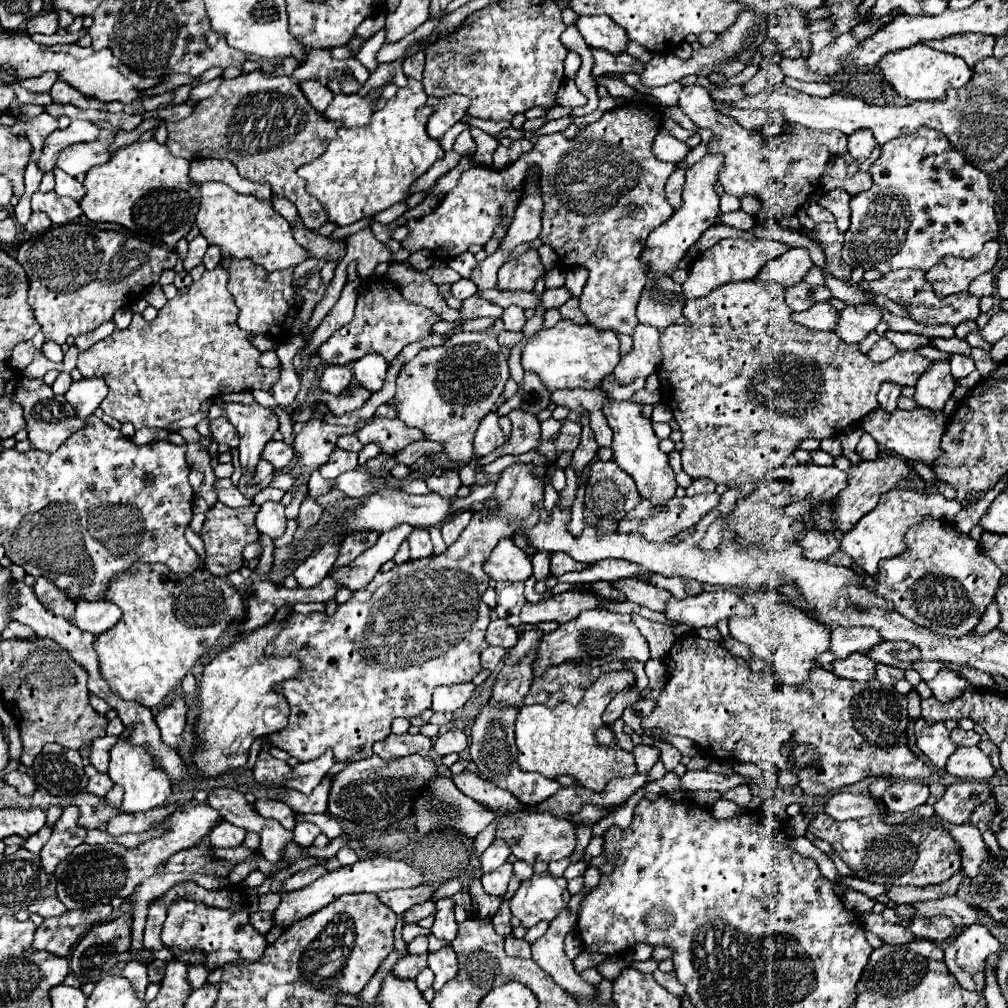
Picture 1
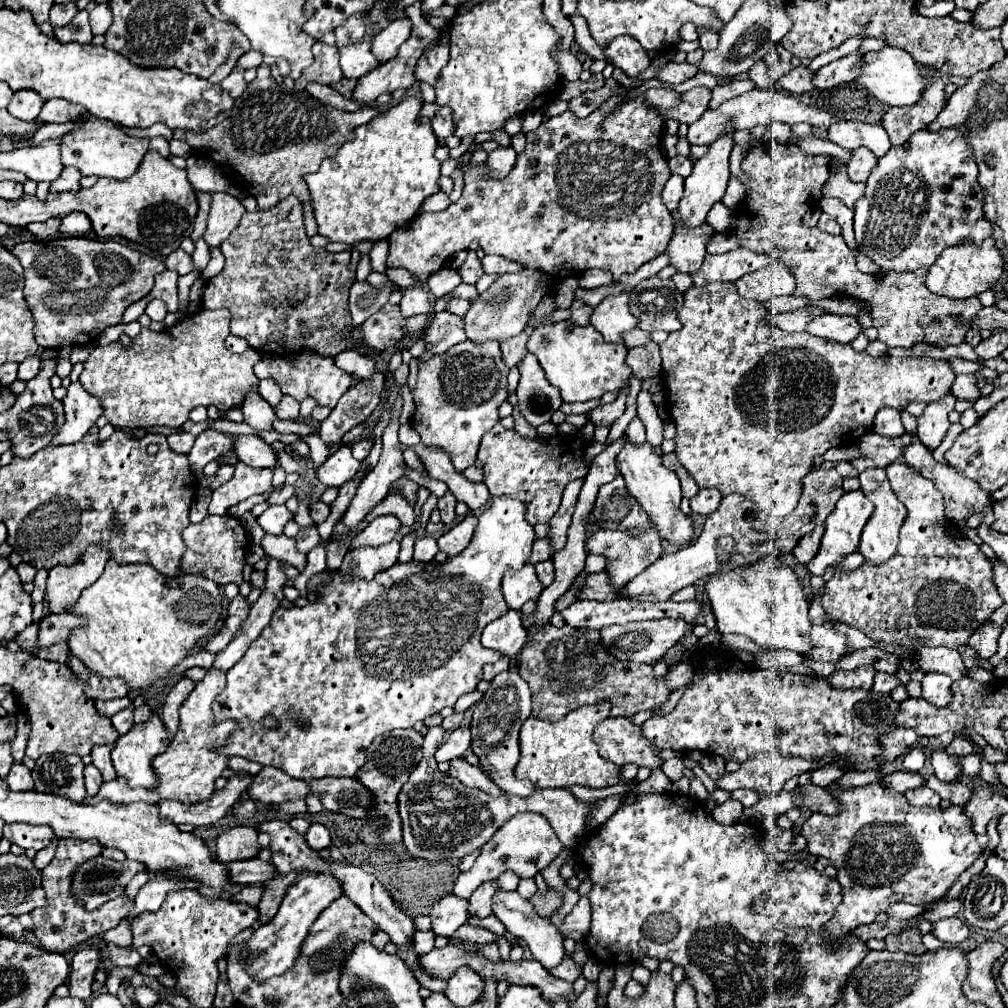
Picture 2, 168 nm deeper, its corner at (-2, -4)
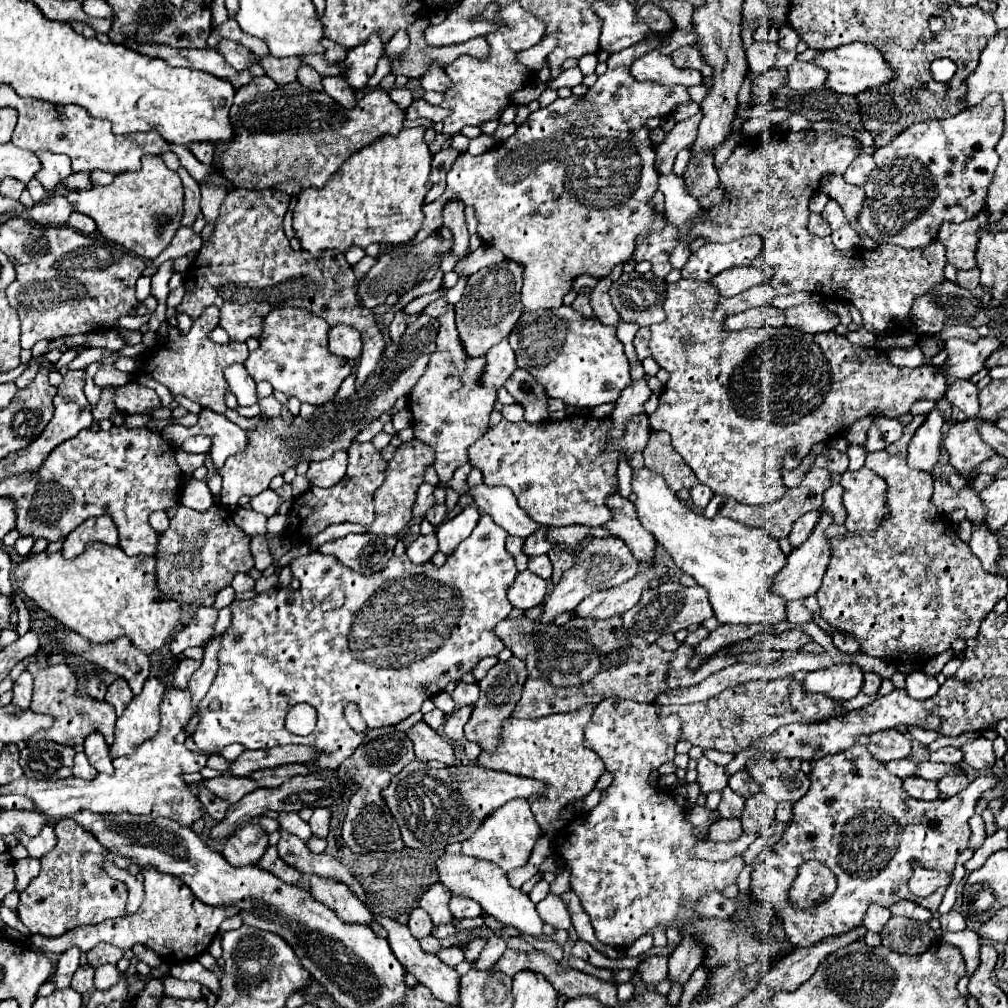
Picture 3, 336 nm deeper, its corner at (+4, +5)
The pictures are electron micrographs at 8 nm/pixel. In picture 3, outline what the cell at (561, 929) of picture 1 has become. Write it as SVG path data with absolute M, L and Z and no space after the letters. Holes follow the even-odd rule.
M443 853L441 857L437 857L435 861L435 869L439 873L439 883L451 893L451 895L459 895L459 897L469 897L475 899L485 913L493 915L497 921L519 929L525 935L533 935L539 937L543 935L543 921L535 909L535 903L519 889L513 889L507 881L507 875L503 869L499 869L495 863L487 863L475 857L467 857L463 853L451 855L451 853Z

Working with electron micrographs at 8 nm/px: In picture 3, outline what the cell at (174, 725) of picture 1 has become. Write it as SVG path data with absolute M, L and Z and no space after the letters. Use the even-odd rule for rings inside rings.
M183 659L179 661L177 669L175 669L175 681L173 687L175 689L187 689L187 681L193 675L193 671L197 671L201 667L201 661L193 661L193 659Z

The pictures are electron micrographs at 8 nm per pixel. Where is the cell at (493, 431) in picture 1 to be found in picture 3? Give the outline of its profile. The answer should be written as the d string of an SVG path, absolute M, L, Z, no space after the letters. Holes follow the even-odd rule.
M641 413L641 415L633 415L631 419L629 419L629 423L627 423L627 427L625 427L625 431L623 431L623 435L619 437L619 439L615 439L615 441L609 441L609 431L613 429L613 419L595 419L595 417L591 417L591 415L573 415L573 417L567 417L567 419L563 419L563 421L551 421L551 419L547 419L547 421L543 421L543 423L527 423L527 421L519 421L519 423L511 423L511 421L505 421L505 419L501 419L501 423L497 425L497 427L493 427L493 429L489 429L481 439L477 439L471 447L469 447L469 463L475 467L475 469L479 469L481 473L483 473L483 483L485 485L489 485L489 487L499 487L499 485L503 485L503 487L509 487L511 491L513 491L513 495L517 497L517 503L519 503L519 507L523 507L529 515L531 515L531 519L535 519L537 523L541 523L541 525L555 525L555 527L561 527L561 525L605 525L609 519L611 519L611 509L607 507L607 497L609 495L613 495L619 487L617 487L617 465L619 465L619 459L621 459L621 455L627 455L627 459L631 459L631 455L633 453L641 453L643 451L643 447L647 445L647 439L649 439L649 433L651 433L651 425L649 425L649 419L647 419L647 415L645 413Z

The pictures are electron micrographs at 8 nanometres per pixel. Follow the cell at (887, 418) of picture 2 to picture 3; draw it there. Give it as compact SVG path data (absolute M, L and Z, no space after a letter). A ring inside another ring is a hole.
M875 417L873 425L867 431L867 451L883 451L893 441L901 439L903 425L899 419Z

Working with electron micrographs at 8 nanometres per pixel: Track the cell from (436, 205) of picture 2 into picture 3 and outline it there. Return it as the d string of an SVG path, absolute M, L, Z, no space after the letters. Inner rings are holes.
M445 149L445 151L439 151L437 155L433 155L429 176L433 185L425 197L425 203L431 203L433 199L437 199L443 193L446 186L446 174L451 169L457 155L459 155L457 149Z

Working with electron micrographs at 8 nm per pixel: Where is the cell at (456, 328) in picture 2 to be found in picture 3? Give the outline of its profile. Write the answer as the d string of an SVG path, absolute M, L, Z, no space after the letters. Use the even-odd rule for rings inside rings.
M421 313L415 323L407 325L405 333L399 339L399 345L395 345L395 341L391 339L387 341L379 365L367 377L361 389L357 389L351 397L341 399L341 403L335 401L325 403L323 407L317 409L317 413L311 419L303 419L297 415L291 423L287 423L281 419L281 405L273 395L259 399L261 421L257 423L255 431L247 431L245 451L227 457L225 465L219 471L223 477L223 487L221 487L223 505L235 509L241 495L249 497L259 495L269 487L273 477L283 475L287 469L297 467L301 461L307 463L323 461L337 451L349 449L349 445L355 441L361 429L365 429L371 421L379 419L385 411L389 411L395 405L395 401L399 397L405 397L419 381L419 377L425 373L429 357L435 351L437 329L439 321Z

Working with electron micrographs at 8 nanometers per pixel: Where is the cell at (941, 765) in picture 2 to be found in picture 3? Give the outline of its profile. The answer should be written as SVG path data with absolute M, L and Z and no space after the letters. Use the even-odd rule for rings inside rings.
M947 775L947 777L943 777L939 783L939 789L941 789L941 793L945 795L945 797L953 797L953 795L957 795L959 791L963 791L967 785L969 785L969 777L965 777L965 775Z

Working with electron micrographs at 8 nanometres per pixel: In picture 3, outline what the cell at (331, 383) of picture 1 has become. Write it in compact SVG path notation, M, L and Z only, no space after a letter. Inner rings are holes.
M281 307L271 311L261 325L259 347L249 353L245 369L259 381L269 381L275 391L297 397L301 403L325 405L335 399L341 383L351 373L345 357L337 357L327 347L329 325L301 307Z

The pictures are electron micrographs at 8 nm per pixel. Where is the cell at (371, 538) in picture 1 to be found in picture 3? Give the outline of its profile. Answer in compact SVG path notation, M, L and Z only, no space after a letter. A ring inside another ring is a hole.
M413 439L397 447L393 459L389 461L385 483L375 491L375 521L369 527L369 533L399 535L403 531L403 527L411 521L411 509L415 503L417 489L423 483L425 469L433 463L433 459L435 459L433 449L427 443L421 443L419 439Z

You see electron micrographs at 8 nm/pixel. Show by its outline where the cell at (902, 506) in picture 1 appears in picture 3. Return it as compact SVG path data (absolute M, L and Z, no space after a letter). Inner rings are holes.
M863 467L859 471L845 471L841 475L843 487L843 505L847 509L845 527L851 533L859 529L873 531L883 515L887 515L885 507L885 481L875 475L871 469Z

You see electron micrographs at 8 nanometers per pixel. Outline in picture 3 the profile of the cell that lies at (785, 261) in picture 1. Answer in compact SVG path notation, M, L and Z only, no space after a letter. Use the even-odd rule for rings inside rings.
M735 267L715 275L711 285L717 287L721 297L733 297L753 285L761 285L763 279L767 281L767 277L771 277L771 271L759 271L757 267Z

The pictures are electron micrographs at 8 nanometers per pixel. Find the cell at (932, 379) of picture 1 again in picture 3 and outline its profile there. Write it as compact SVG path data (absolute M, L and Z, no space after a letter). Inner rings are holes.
M933 409L927 415L927 423L923 423L917 433L913 435L909 443L907 453L907 465L911 469L933 473L937 461L939 461L939 449L941 449L941 425L943 419L937 409Z

